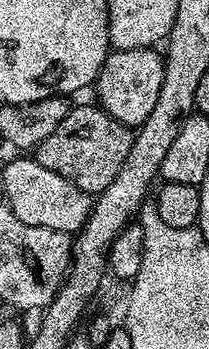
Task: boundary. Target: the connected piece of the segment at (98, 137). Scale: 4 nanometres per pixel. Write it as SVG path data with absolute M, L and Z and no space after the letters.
M80 104L72 107L61 126L35 147L33 158L45 166L45 170L53 170L53 174L61 174L61 178L73 182L82 192L98 194L117 178L117 170L121 170L125 158L129 158L129 146L133 146L132 129L117 122L104 108Z

